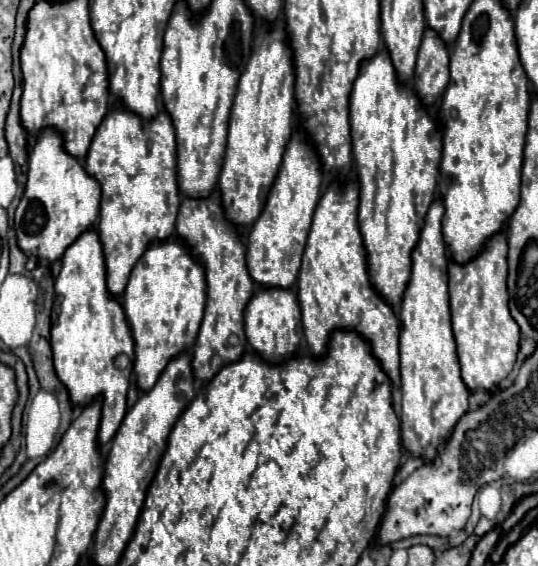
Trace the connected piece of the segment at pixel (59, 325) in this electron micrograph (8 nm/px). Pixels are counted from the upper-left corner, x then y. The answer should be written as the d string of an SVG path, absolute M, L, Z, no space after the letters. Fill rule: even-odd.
M97 229L81 233L63 253L61 271L55 279L55 303L51 313L51 347L53 363L59 379L65 383L73 405L87 405L93 399L103 401L103 417L99 429L101 445L109 443L117 433L127 405L127 387L133 371L133 333L121 303L109 293L105 283L105 259ZM125 353L129 367L117 369L113 359Z

